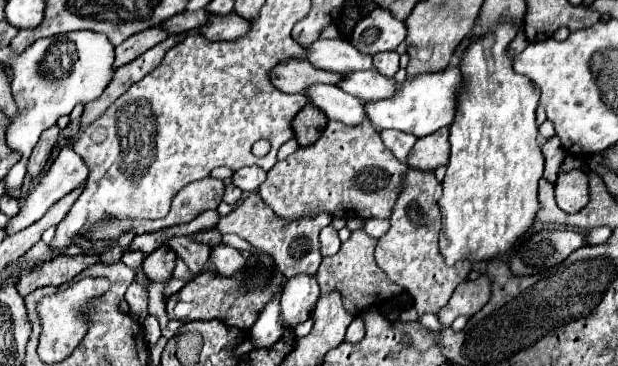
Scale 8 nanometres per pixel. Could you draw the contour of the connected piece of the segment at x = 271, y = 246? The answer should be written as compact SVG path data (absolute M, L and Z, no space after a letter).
M250 193L246 199L242 199L234 211L226 217L220 217L216 229L224 235L224 233L234 233L242 239L246 239L250 245L254 245L260 253L268 253L274 259L276 269L286 277L296 277L296 275L310 275L314 277L318 271L318 265L322 261L320 255L320 241L318 241L318 233L322 227L330 225L332 217L326 213L320 213L314 219L296 219L296 221L286 221L280 219L272 213L272 209L268 205L264 205L264 201L260 199L258 193Z

